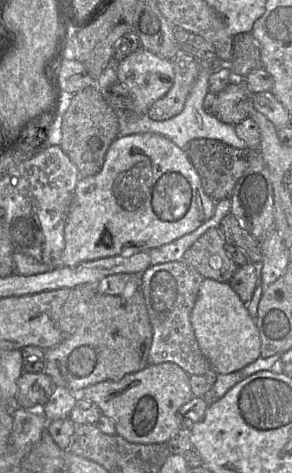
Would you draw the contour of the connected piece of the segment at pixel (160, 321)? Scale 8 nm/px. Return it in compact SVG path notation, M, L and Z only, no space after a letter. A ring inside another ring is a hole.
M182 260L151 265L139 276L139 290L144 296L149 321L153 330L148 364L175 363L189 375L205 375L210 370L210 364L199 348L191 323L191 313L204 279L199 272Z

